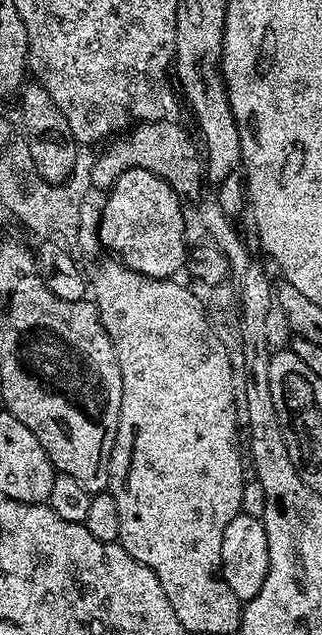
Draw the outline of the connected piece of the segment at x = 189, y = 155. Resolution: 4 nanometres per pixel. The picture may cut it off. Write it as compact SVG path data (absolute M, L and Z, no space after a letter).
M167 117L151 123L140 123L111 138L105 144L106 152L88 168L91 184L95 188L109 189L128 169L146 169L148 173L156 173L156 177L164 180L179 197L190 198L190 201L201 200L202 187L204 191L203 152L195 136L190 136L180 124L172 120Z

